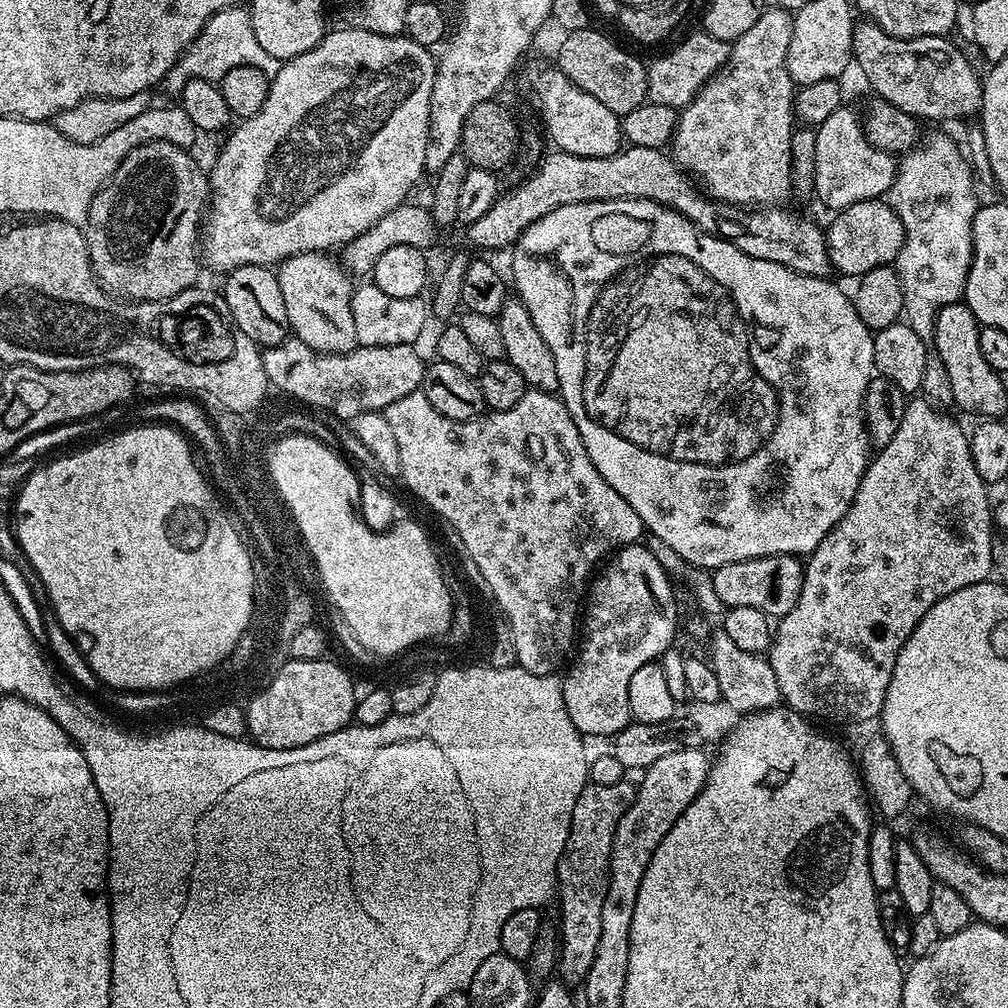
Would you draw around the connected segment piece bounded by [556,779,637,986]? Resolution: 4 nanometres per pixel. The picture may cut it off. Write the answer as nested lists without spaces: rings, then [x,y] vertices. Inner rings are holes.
[[[627,779],[614,782],[612,786],[598,786],[597,784],[588,783],[582,790],[582,794],[578,794],[578,802],[574,802],[574,814],[570,822],[570,834],[566,838],[566,846],[560,855],[558,862],[558,870],[556,871],[556,883],[558,885],[558,900],[560,896],[560,928],[558,927],[558,976],[563,983],[569,986],[583,985],[586,974],[590,974],[590,966],[594,966],[594,954],[598,954],[598,937],[602,934],[602,902],[606,898],[606,890],[608,889],[608,867],[610,866],[610,854],[612,853],[612,843],[614,842],[614,830],[618,826],[618,822],[622,818],[622,814],[626,814],[626,810],[630,810],[630,806],[636,797],[637,785],[635,783],[628,784]]]

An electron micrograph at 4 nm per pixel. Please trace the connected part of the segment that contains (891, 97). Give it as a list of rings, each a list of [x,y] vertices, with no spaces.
[[[871,22],[857,23],[852,30],[852,54],[854,57],[855,67],[860,67],[860,72],[864,76],[868,76],[868,84],[873,89],[875,95],[881,96],[886,102],[890,102],[894,106],[898,106],[898,110],[906,110],[906,114],[915,116],[921,122],[927,120],[956,120],[959,116],[975,117],[980,110],[980,99],[982,98],[982,80],[972,70],[971,64],[967,58],[951,44],[951,39],[948,36],[911,36],[909,40],[900,40],[896,36],[886,34],[886,30],[882,30],[878,25]]]

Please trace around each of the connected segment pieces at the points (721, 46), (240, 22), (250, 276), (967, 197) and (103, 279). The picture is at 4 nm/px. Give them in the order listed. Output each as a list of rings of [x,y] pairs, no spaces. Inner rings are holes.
[[[703,30],[692,32],[673,52],[657,58],[653,64],[647,65],[648,100],[658,106],[670,106],[677,110],[687,106],[698,94],[698,90],[709,80],[728,57],[730,44],[727,40],[719,40]]]
[[[247,7],[227,8],[216,12],[206,22],[206,26],[194,38],[194,42],[180,55],[180,61],[168,72],[166,84],[174,90],[184,87],[187,80],[210,80],[219,82],[234,66],[254,66],[268,77],[278,74],[282,61],[271,57],[254,34],[251,14]]]
[[[251,264],[235,268],[227,273],[228,280],[222,287],[222,295],[232,315],[232,321],[246,334],[246,338],[264,348],[273,348],[289,339],[290,329],[286,318],[286,302],[282,298],[282,289],[278,287],[278,278],[271,267]]]
[[[944,132],[921,135],[907,152],[899,157],[896,176],[887,190],[886,202],[898,214],[904,231],[904,245],[894,261],[904,291],[906,323],[925,342],[931,341],[936,314],[942,306],[957,303],[964,294],[964,282],[972,265],[972,222],[978,207],[972,193],[972,172],[960,148]]]
[[[161,140],[146,142],[142,146],[130,150],[130,154],[126,154],[122,166],[118,166],[118,170],[114,170],[112,177],[101,186],[96,197],[90,202],[88,221],[82,226],[88,247],[88,257],[92,263],[92,270],[96,273],[96,279],[113,293],[129,300],[169,300],[171,296],[176,296],[182,290],[191,288],[197,283],[196,275],[199,274],[200,268],[202,269],[202,260],[198,255],[198,241],[202,236],[202,221],[206,215],[206,205],[210,199],[210,180],[205,169],[203,172],[192,161],[192,154],[191,151],[174,146],[170,142],[162,142]]]

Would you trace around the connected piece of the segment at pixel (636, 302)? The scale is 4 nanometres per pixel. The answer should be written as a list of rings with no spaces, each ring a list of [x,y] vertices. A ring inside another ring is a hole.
[[[591,200],[558,206],[558,210],[550,210],[550,214],[538,218],[538,222],[531,224],[518,237],[510,255],[512,255],[512,280],[516,283],[515,295],[524,303],[526,310],[530,310],[530,318],[534,318],[534,326],[538,334],[542,334],[546,346],[550,346],[550,354],[554,354],[554,366],[558,370],[560,383],[558,395],[564,401],[570,418],[574,418],[574,426],[578,426],[578,434],[582,434],[582,442],[586,445],[586,454],[590,454],[590,462],[594,462],[594,466],[598,466],[598,474],[602,474],[602,478],[606,478],[606,482],[610,482],[610,486],[614,486],[614,490],[618,490],[618,494],[622,494],[622,498],[630,502],[634,514],[642,518],[645,529],[666,542],[666,545],[684,560],[685,565],[693,564],[692,568],[696,570],[715,570],[718,566],[726,566],[730,562],[742,562],[750,558],[767,556],[804,558],[816,549],[818,542],[822,542],[826,534],[830,534],[832,527],[844,517],[846,510],[852,505],[854,494],[870,463],[870,445],[864,426],[863,407],[864,395],[874,375],[872,341],[874,333],[865,326],[862,318],[858,318],[852,297],[847,291],[844,293],[838,285],[831,284],[831,279],[822,276],[803,276],[786,266],[778,266],[778,262],[762,262],[762,258],[750,258],[750,254],[742,254],[738,246],[719,240],[717,236],[707,236],[685,216],[653,200]]]

